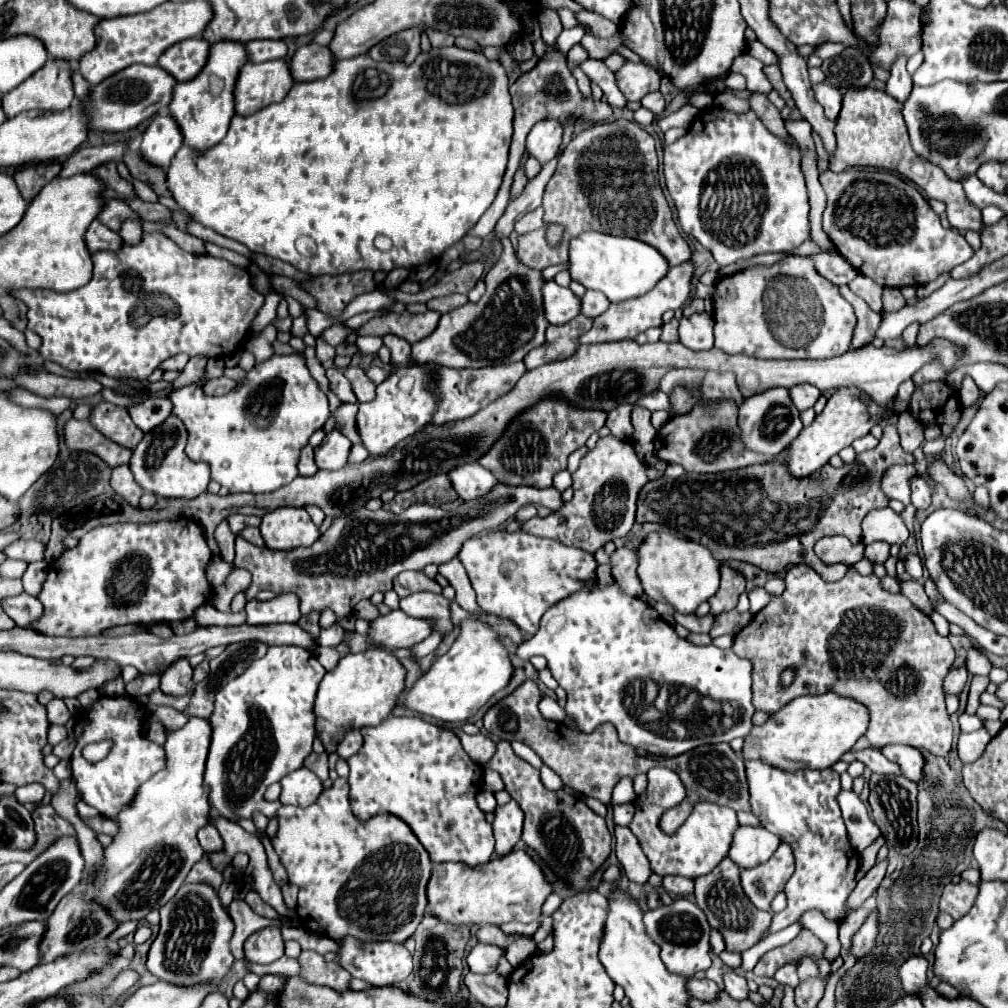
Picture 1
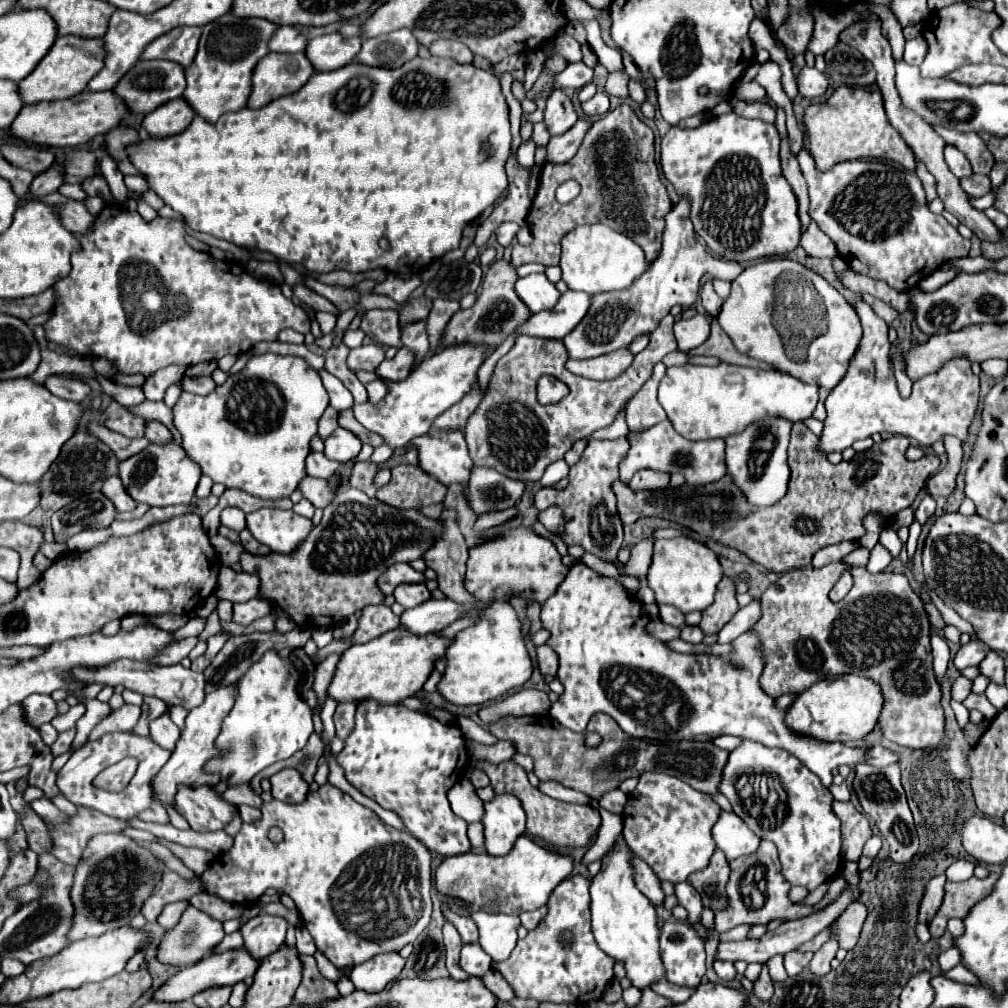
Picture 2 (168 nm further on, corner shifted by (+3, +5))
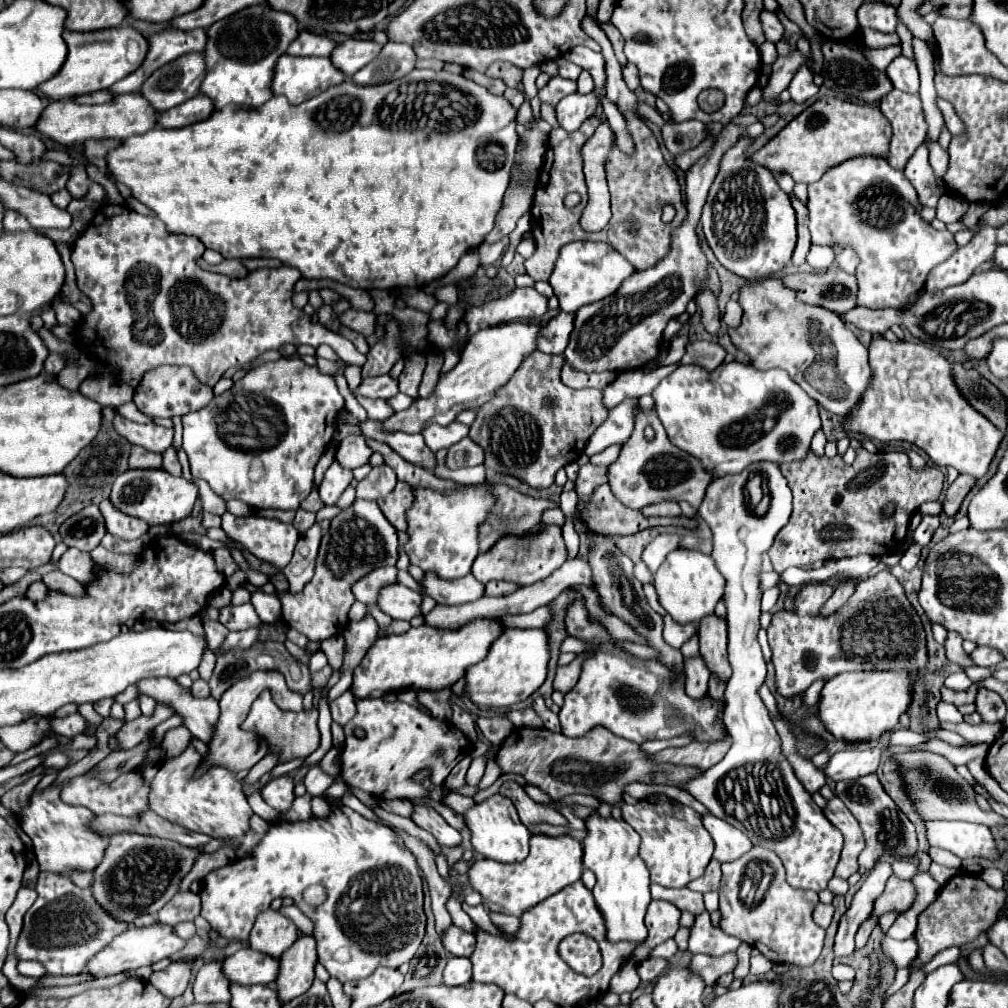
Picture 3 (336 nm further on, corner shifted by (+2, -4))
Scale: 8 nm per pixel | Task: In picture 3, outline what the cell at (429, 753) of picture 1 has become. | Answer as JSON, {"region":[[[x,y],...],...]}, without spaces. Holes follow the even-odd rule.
{"region":[[[357,700],[357,714],[345,728],[345,746],[341,750],[341,778],[375,798],[383,800],[409,800],[413,804],[411,820],[435,836],[439,846],[455,848],[461,844],[461,834],[451,828],[429,804],[421,802],[429,798],[429,790],[415,784],[411,776],[421,768],[431,768],[435,786],[443,786],[449,772],[473,750],[473,744],[451,722],[437,720],[419,712],[405,702],[385,700]],[[355,728],[365,730],[365,738],[355,736]]]}

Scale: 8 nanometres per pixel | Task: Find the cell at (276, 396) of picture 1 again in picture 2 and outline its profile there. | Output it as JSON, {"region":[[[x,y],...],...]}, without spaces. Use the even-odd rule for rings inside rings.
{"region":[[[264,353],[252,357],[246,367],[230,375],[224,385],[218,385],[206,397],[182,393],[174,407],[174,425],[182,433],[186,455],[200,465],[202,473],[214,483],[234,487],[256,495],[260,499],[290,497],[300,481],[306,477],[306,455],[310,453],[310,439],[318,433],[318,421],[328,407],[328,393],[318,371],[314,371],[302,357],[280,357]]]}

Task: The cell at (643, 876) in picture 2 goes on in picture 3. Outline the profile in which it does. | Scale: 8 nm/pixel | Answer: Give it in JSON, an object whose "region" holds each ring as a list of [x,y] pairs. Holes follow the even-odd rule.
{"region":[[[651,900],[647,916],[645,916],[649,936],[641,946],[635,948],[631,958],[635,962],[641,962],[645,958],[649,958],[651,950],[657,944],[665,942],[667,938],[673,938],[677,928],[679,928],[679,916],[681,916],[681,910],[677,906],[673,906],[671,902],[667,902],[667,900]]]}

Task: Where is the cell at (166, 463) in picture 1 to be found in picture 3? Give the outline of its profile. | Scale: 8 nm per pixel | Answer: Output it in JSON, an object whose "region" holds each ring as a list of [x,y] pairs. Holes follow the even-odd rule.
{"region":[[[147,468],[147,470],[125,470],[113,482],[113,490],[109,500],[125,514],[137,516],[145,520],[149,526],[157,524],[173,524],[187,516],[191,516],[195,500],[197,500],[197,486],[183,476],[173,476],[163,468]]]}

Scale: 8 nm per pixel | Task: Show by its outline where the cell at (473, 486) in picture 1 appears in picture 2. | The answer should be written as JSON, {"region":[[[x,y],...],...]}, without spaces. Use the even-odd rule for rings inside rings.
{"region":[[[432,427],[426,435],[412,439],[408,445],[418,453],[418,465],[440,483],[452,485],[470,479],[472,459],[468,455],[464,433]]]}

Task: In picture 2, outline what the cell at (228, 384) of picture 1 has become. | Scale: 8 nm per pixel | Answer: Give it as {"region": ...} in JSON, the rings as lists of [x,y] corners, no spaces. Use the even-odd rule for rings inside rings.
{"region":[[[184,377],[182,379],[182,391],[188,391],[192,395],[208,395],[216,389],[216,383],[212,377]]]}

